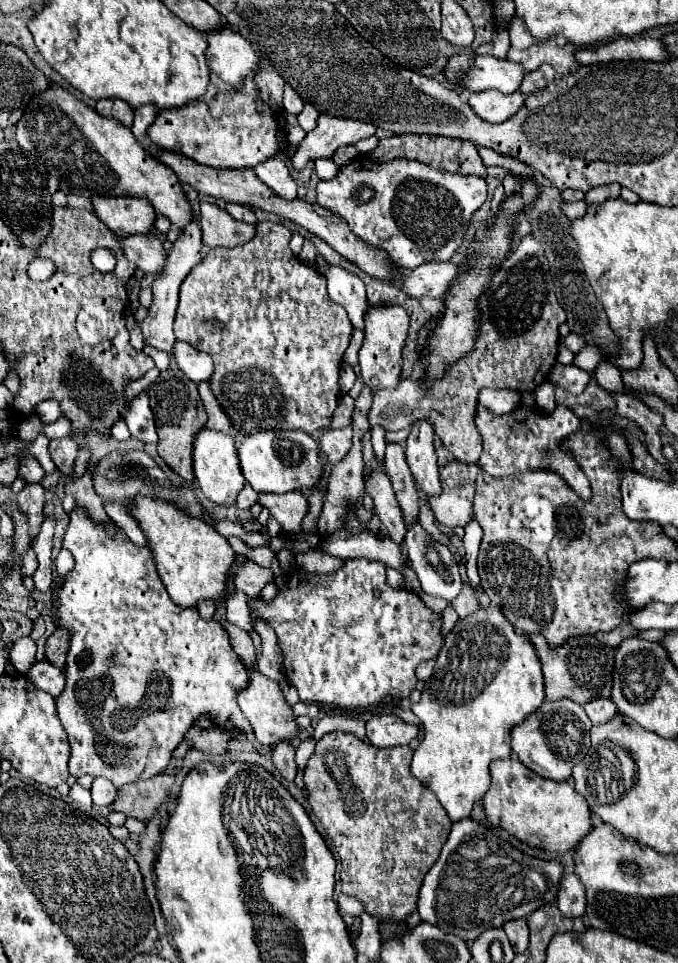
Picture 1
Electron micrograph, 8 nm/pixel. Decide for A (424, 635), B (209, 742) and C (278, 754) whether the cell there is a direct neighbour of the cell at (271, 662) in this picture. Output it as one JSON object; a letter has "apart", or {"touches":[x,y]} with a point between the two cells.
{"A":{"touches":[276,641]},"B":"apart","C":"apart"}

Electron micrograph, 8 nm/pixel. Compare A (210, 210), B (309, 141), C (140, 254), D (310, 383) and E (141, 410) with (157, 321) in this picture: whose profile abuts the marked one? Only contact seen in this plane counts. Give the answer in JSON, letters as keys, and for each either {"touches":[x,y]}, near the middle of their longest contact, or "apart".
{"A":{"touches":[201,231]},"B":"apart","C":{"touches":[165,265]},"D":{"touches":[178,295]},"E":"apart"}

